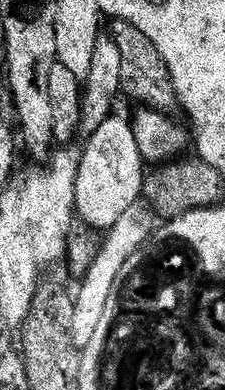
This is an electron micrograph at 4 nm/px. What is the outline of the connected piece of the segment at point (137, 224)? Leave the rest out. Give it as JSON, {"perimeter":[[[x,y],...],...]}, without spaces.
{"perimeter":[[[138,202],[115,222],[115,226],[104,233],[104,240],[100,243],[97,258],[89,268],[84,279],[80,281],[81,289],[75,292],[73,305],[75,306],[75,319],[71,322],[71,334],[75,338],[75,346],[84,349],[95,338],[95,329],[102,320],[103,310],[107,307],[107,300],[118,287],[117,279],[121,276],[121,268],[125,268],[136,257],[140,248],[146,247],[158,227],[159,220],[151,207]]]}

